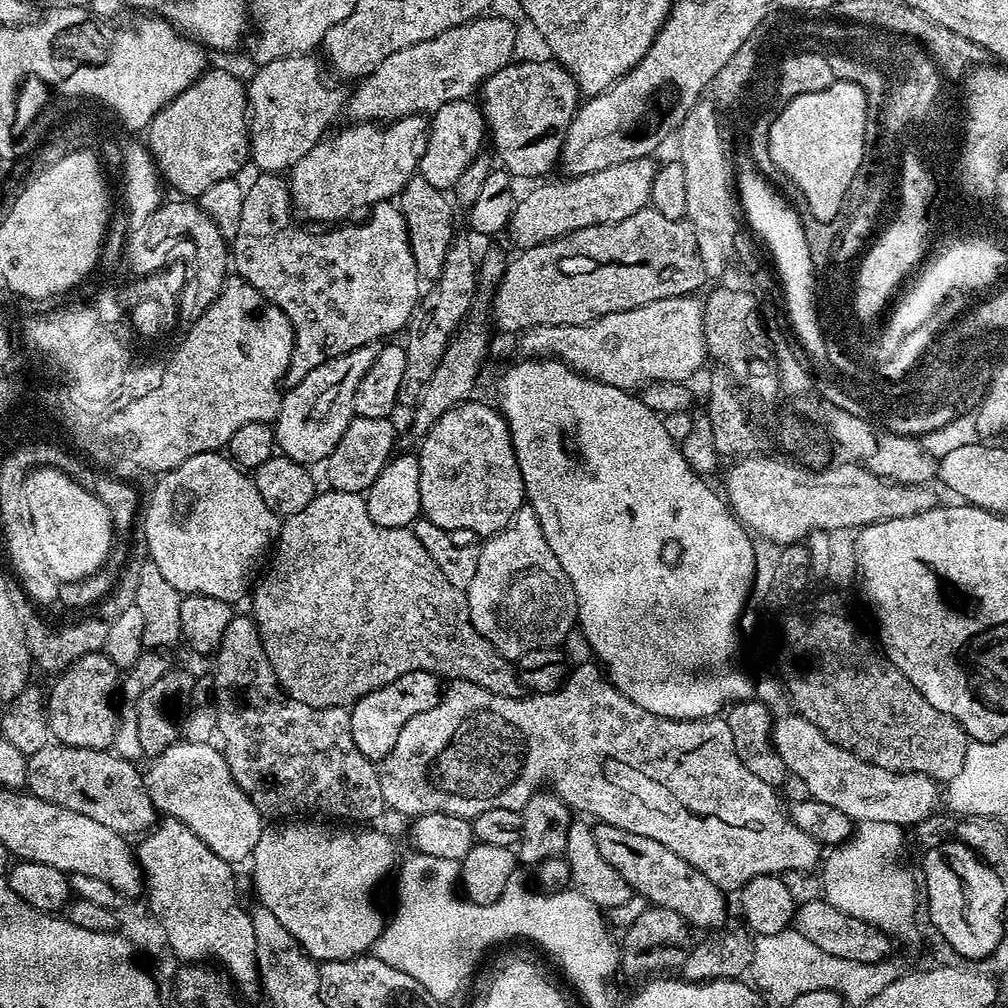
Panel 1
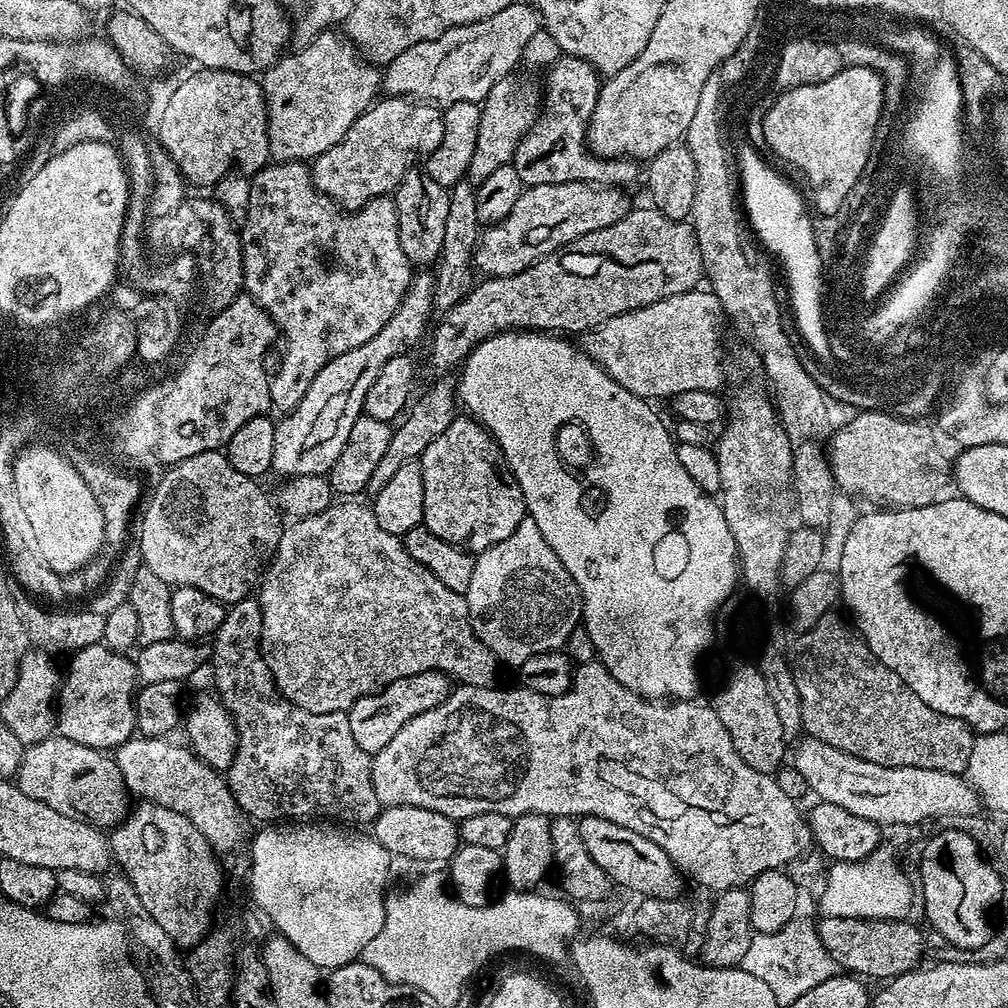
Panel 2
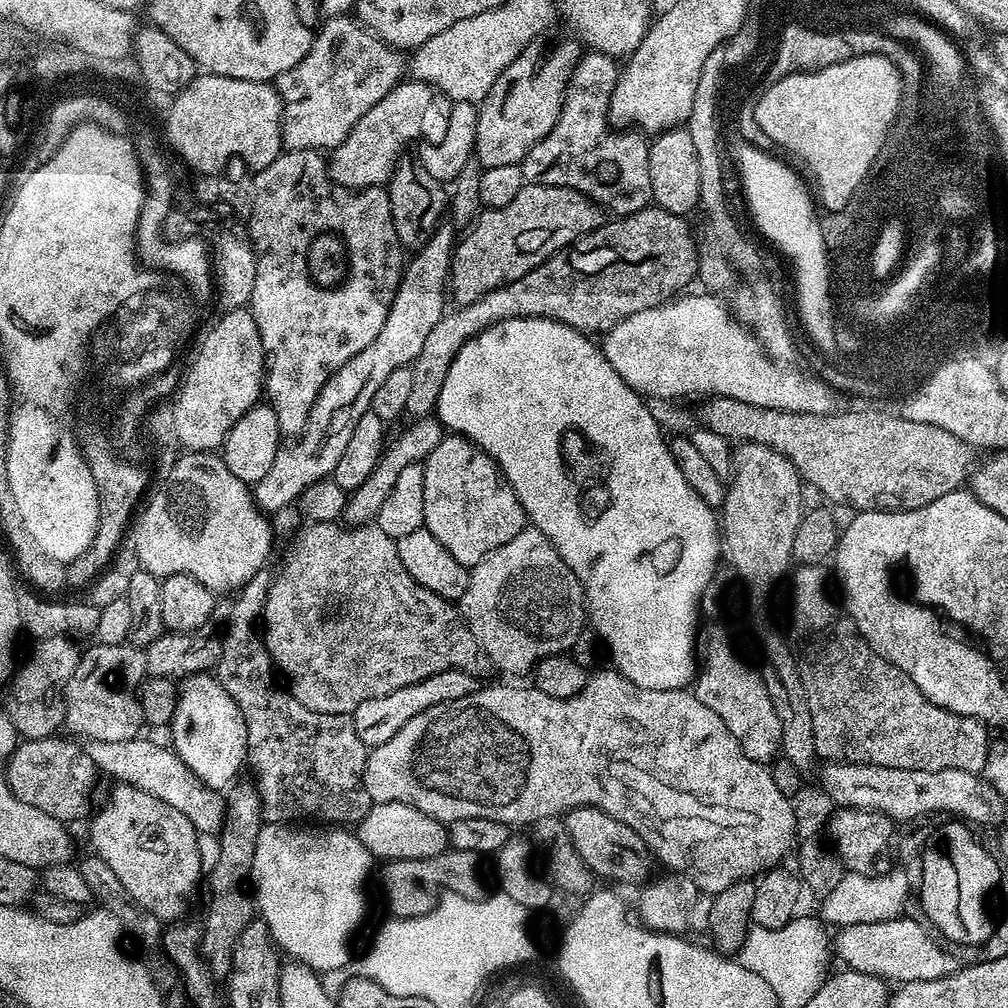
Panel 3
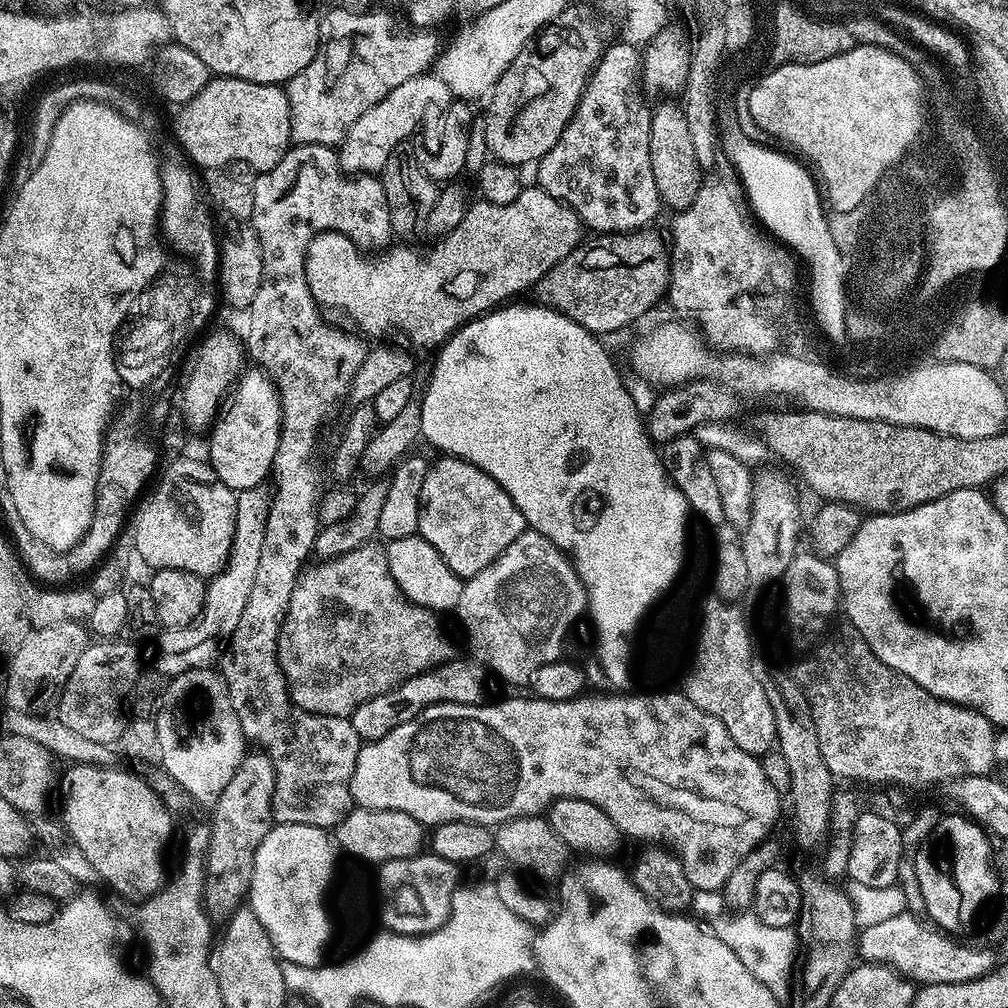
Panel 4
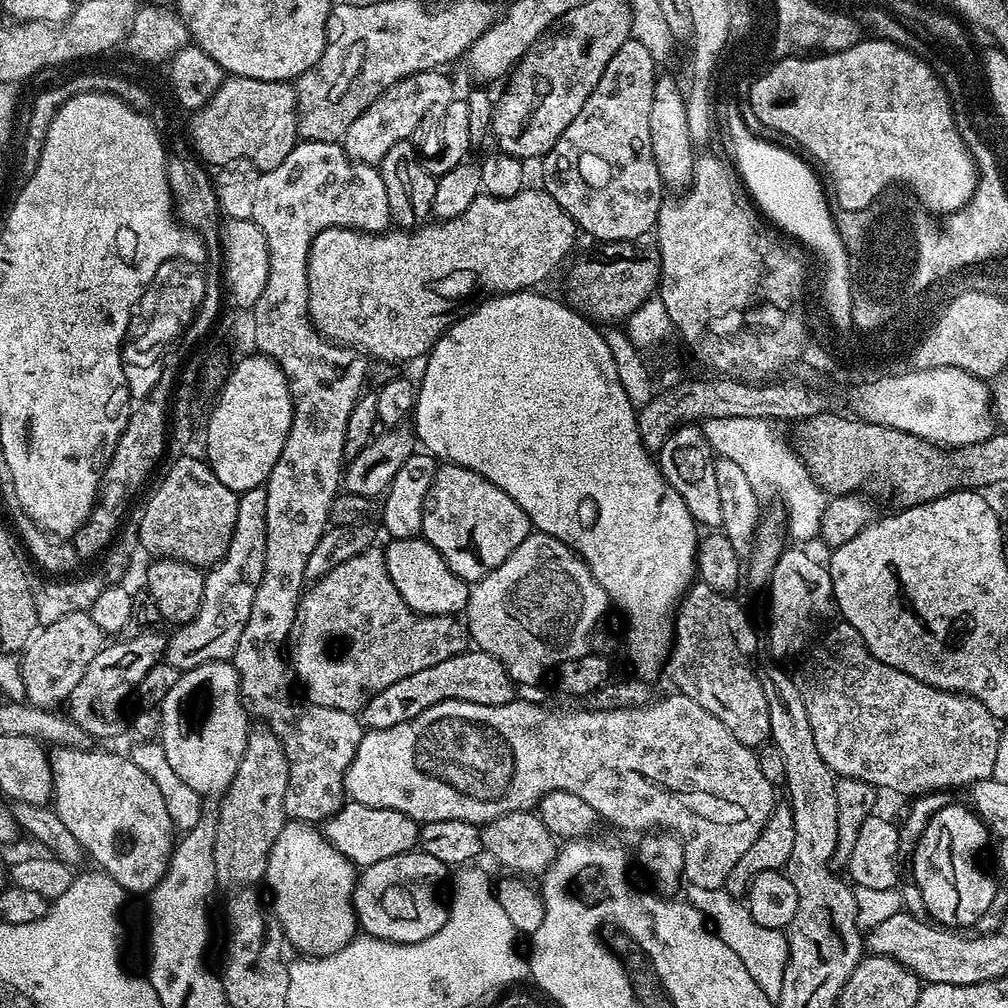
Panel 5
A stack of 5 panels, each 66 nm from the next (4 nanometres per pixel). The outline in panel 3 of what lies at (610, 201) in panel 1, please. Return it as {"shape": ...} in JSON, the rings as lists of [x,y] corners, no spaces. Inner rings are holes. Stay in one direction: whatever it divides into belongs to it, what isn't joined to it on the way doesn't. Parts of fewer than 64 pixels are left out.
{"shape":[[[525,183],[514,202],[501,208],[484,208],[457,239],[450,271],[451,299],[453,296],[457,305],[469,304],[490,290],[522,278],[522,274],[530,274],[530,270],[542,266],[542,262],[561,248],[567,248],[578,237],[599,228],[605,220],[600,205],[593,204],[581,192]]]}

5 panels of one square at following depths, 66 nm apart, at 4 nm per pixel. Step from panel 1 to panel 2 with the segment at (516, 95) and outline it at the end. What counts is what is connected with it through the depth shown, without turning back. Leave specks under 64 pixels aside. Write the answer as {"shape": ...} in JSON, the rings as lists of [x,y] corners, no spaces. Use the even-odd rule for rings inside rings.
{"shape":[[[557,55],[552,69],[548,72],[548,89],[542,92],[542,111],[540,119],[526,135],[522,142],[518,142],[518,148],[512,159],[518,170],[518,178],[526,186],[533,184],[561,184],[562,182],[578,182],[584,180],[587,184],[611,186],[621,190],[627,189],[627,184],[636,180],[637,161],[631,158],[601,158],[592,155],[586,141],[588,138],[588,123],[594,114],[594,108],[598,102],[602,77],[596,71],[596,67],[577,56]]]}

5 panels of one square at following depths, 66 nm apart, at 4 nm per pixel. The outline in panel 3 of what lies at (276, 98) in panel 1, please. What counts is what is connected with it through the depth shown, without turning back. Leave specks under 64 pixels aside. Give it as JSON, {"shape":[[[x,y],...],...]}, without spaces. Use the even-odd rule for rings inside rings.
{"shape":[[[351,15],[328,16],[315,33],[310,50],[296,68],[276,77],[274,87],[284,109],[280,138],[288,150],[331,150],[354,130],[358,118],[401,83],[406,60],[397,49],[383,44]]]}

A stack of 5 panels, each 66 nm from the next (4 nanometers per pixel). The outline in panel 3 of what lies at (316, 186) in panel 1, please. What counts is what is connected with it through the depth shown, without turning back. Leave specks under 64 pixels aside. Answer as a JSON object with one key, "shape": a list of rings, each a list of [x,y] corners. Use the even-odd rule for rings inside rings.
{"shape":[[[409,79],[401,82],[382,98],[346,134],[346,138],[339,146],[331,149],[328,160],[328,174],[335,184],[341,184],[343,188],[359,190],[362,188],[378,188],[387,185],[392,171],[402,158],[404,147],[411,140],[420,136],[428,115],[432,112],[432,96],[434,90],[428,84],[422,84],[419,80]]]}

